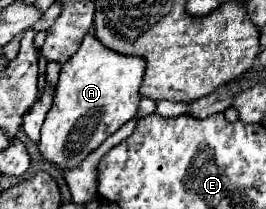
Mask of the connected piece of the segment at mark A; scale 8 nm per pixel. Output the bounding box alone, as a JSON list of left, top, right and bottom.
[42,33,144,169]

